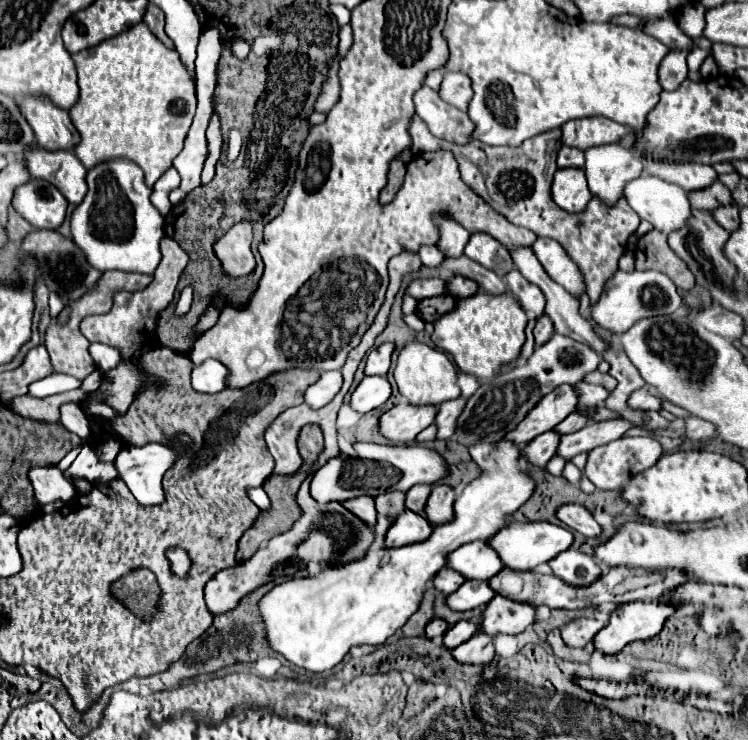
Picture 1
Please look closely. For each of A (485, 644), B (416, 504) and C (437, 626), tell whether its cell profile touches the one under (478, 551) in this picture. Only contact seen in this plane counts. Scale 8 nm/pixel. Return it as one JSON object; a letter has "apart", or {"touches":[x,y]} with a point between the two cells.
{"A":"apart","B":"apart","C":"apart"}

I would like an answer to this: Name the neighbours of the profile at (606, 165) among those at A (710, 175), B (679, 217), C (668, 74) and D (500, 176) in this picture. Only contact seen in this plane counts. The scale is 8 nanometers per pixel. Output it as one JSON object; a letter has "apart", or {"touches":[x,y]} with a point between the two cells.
{"A":{"touches":[639,159]},"B":{"touches":[630,182]},"C":"apart","D":{"touches":[604,203]}}

